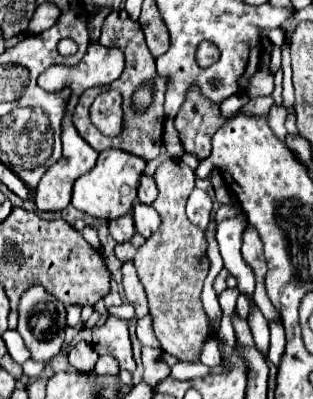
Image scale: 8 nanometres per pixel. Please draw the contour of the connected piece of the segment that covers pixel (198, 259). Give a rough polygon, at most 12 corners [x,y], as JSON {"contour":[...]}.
{"contour":[[164,161],[162,225],[136,253],[160,347],[198,361],[214,329],[200,301],[210,269],[188,221],[194,171]]}

